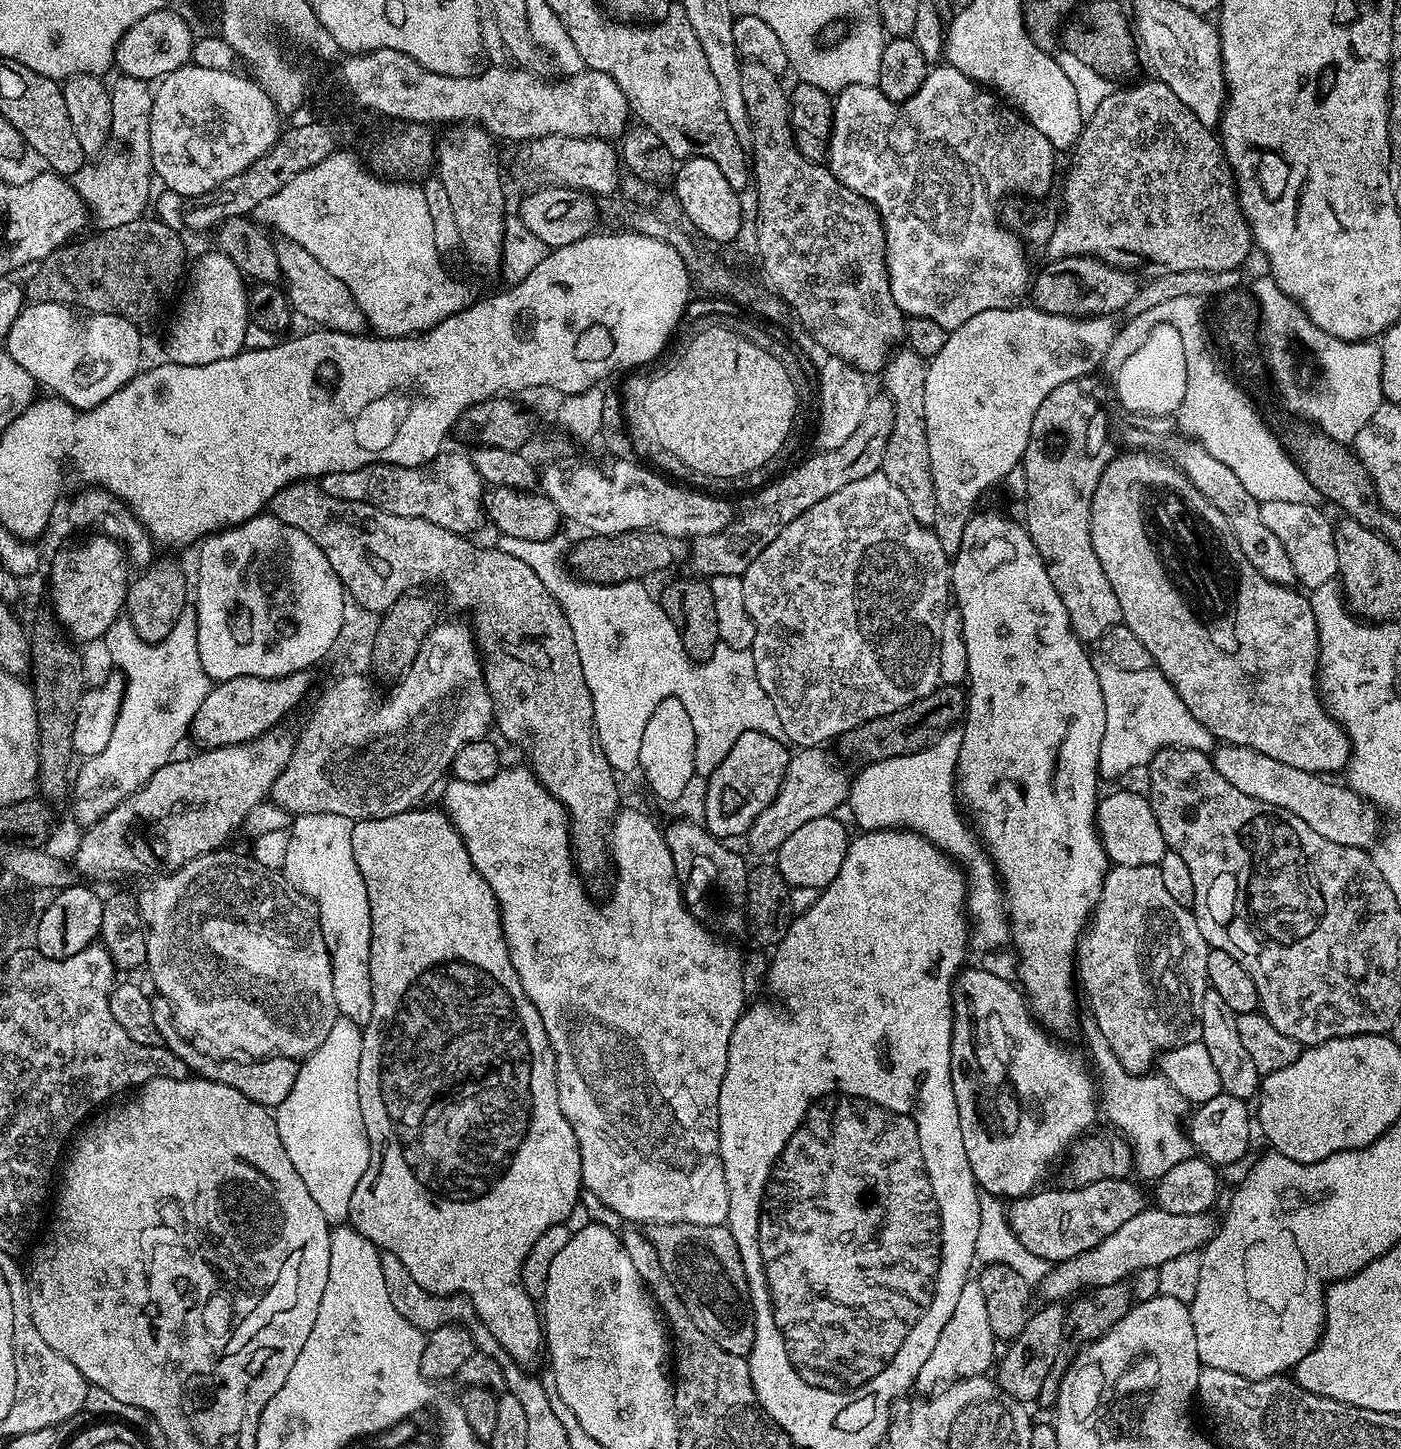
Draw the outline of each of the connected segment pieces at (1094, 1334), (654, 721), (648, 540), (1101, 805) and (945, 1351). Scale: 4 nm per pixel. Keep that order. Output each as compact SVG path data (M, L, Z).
M1124 1282L1094 1288L1087 1294L1080 1295L1077 1295L1071 1301L1071 1303L1073 1302L1072 1305L1070 1303L1067 1305L1064 1314L1064 1341L1060 1344L1061 1355L1054 1362L1050 1374L1046 1374L1046 1382L1042 1382L1042 1390L1038 1401L1039 1407L1051 1409L1055 1405L1060 1389L1060 1379L1063 1378L1065 1370L1068 1369L1069 1358L1075 1356L1085 1344L1092 1344L1093 1341L1100 1340L1131 1310L1134 1303L1131 1287Z
M673 696L658 702L658 706L654 706L654 714L650 714L650 722L646 722L646 730L642 730L639 771L644 772L649 790L660 800L682 799L688 783L696 776L695 757L694 722L690 722L686 706L682 706L682 702Z
M630 530L613 536L588 534L570 552L570 568L579 579L590 584L621 584L627 580L643 581L644 576L664 572L671 564L685 559L686 544L683 539L661 532Z
M1113 790L1109 796L1101 795L1096 806L1096 823L1104 853L1113 865L1159 865L1166 845L1162 838L1162 830L1158 830L1158 818L1154 818L1154 810L1147 796L1119 790Z
M978 1282L966 1283L962 1286L962 1294L958 1294L958 1303L954 1306L954 1314L950 1314L950 1322L942 1326L942 1334L938 1334L938 1342L934 1345L934 1351L922 1365L920 1371L922 1384L925 1384L928 1390L939 1390L949 1384L955 1384L957 1380L965 1380L971 1376L987 1373L997 1359L998 1348L996 1352L996 1347L998 1347L998 1341L992 1333L990 1317L986 1314L986 1298L982 1295L982 1288Z

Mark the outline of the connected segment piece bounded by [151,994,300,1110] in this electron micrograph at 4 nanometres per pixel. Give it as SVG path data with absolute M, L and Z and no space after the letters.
M156 994L151 997L152 1013L154 1014L154 1026L158 1026L163 1047L171 1050L186 1064L189 1073L195 1074L202 1080L213 1080L219 1084L230 1086L238 1090L250 1102L258 1102L258 1106L274 1110L290 1095L290 1090L294 1090L294 1081L298 1078L300 1064L297 1061L285 1056L271 1056L265 1060L219 1060L217 1056L204 1056L194 1047L189 1040L185 1040L180 1035L179 1028L176 1027L174 1010L165 996Z

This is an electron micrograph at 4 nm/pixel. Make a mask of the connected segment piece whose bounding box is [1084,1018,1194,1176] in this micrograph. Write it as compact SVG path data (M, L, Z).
M1085 1019L1084 1036L1088 1039L1088 1048L1092 1051L1092 1060L1096 1063L1095 1071L1098 1073L1098 1104L1108 1115L1108 1120L1113 1124L1115 1131L1121 1137L1127 1138L1132 1146L1132 1163L1134 1165L1135 1175L1148 1176L1152 1168L1157 1168L1161 1173L1178 1166L1178 1162L1188 1159L1193 1155L1194 1147L1192 1141L1186 1135L1185 1129L1180 1126L1180 1115L1186 1109L1186 1102L1170 1082L1159 1074L1133 1074L1128 1072L1118 1062L1114 1050L1110 1050L1110 1044L1106 1038L1102 1038L1102 1030L1098 1030L1095 1020Z

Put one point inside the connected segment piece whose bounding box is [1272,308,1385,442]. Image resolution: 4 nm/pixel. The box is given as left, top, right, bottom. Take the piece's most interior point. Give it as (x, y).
(1354, 367)

